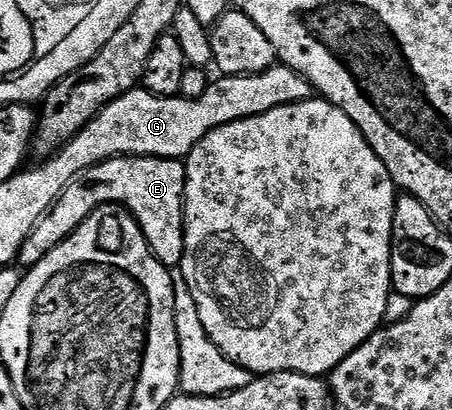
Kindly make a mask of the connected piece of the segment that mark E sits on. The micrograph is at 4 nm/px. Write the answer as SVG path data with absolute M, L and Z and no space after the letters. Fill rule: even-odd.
M114 157L108 161L102 161L100 165L89 167L75 177L73 183L69 183L69 187L65 187L65 191L57 199L57 203L53 203L51 210L35 224L33 231L19 249L18 264L30 267L41 263L41 259L45 259L45 255L49 255L49 251L53 251L63 240L71 237L73 231L77 231L77 227L94 209L100 209L103 205L122 205L137 219L137 223L157 260L168 267L182 266L183 252L185 251L183 196L185 195L186 182L186 164L182 160L170 157Z

